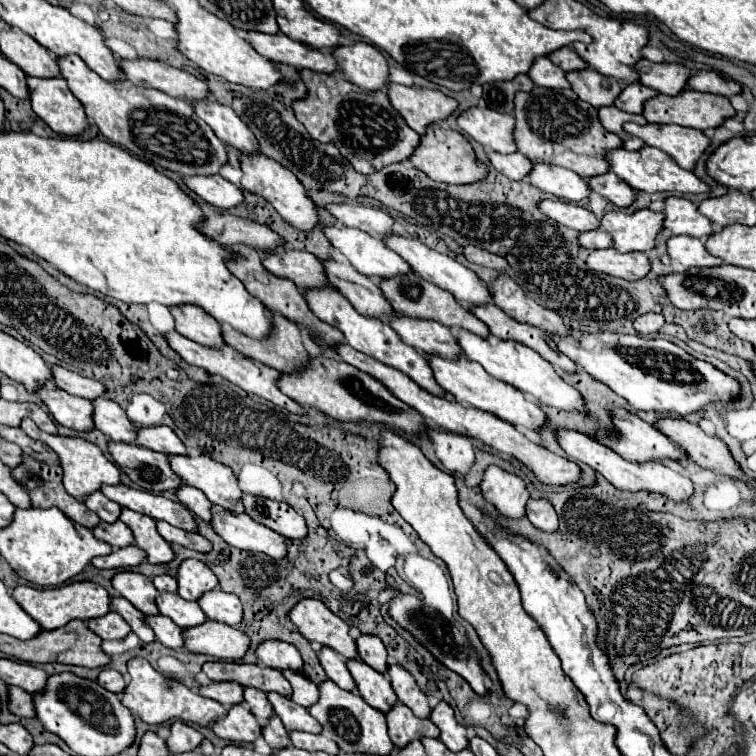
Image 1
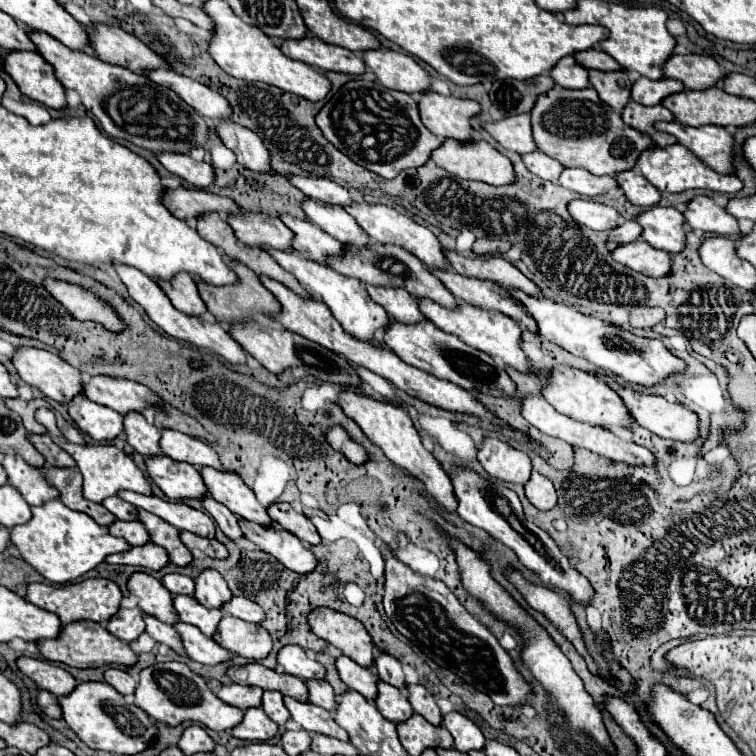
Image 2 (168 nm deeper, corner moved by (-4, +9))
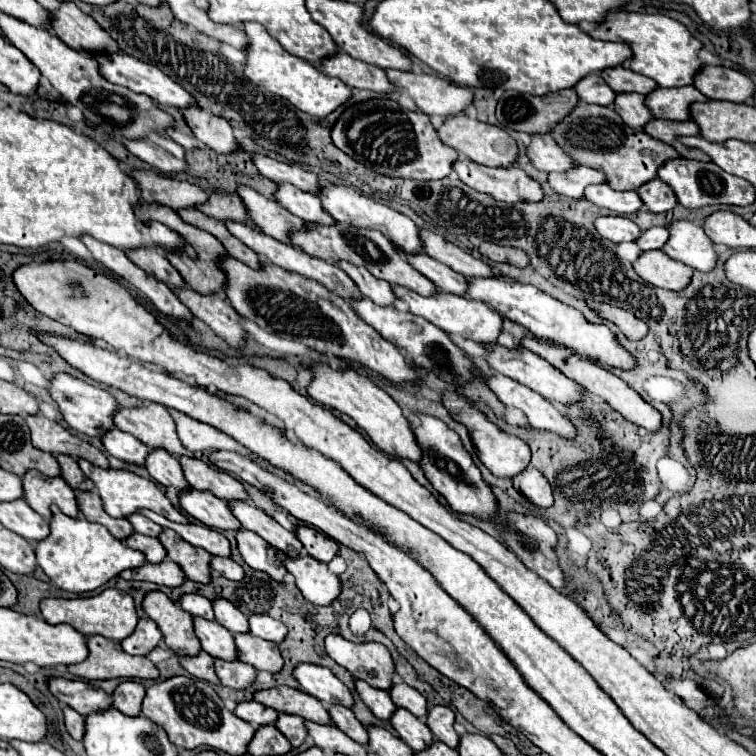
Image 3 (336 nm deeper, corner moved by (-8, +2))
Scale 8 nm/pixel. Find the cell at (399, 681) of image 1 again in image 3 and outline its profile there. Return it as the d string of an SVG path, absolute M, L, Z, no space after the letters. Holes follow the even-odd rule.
M433 706L429 708L427 716L425 716L425 724L429 726L429 730L433 732L433 736L441 742L445 742L447 746L457 748L459 742L459 734L453 730L453 710L447 706Z

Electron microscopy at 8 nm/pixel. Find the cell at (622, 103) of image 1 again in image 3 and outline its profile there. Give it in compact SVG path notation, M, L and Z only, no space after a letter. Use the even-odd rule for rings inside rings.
M695 86L657 88L645 96L645 106L655 118L689 120L689 104L707 100Z

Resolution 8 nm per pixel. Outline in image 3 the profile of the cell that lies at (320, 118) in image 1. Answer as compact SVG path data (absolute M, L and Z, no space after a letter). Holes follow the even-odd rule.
M387 96L363 100L363 102L357 102L357 104L351 104L349 108L345 108L343 114L337 118L337 122L331 128L331 140L347 156L355 158L357 162L361 162L367 168L373 168L377 174L391 176L391 178L439 180L451 172L451 164L459 158L459 154L453 148L445 146L439 140L433 124L429 122L429 118L423 112L407 110L399 102L395 102L393 98L387 98Z

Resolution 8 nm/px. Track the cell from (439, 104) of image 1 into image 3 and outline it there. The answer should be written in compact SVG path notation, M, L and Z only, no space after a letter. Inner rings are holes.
M465 114L449 116L441 124L437 134L439 134L441 142L445 142L447 146L455 148L459 154L471 158L473 162L479 162L479 164L485 164L485 166L509 166L517 158L517 144L503 128L493 126L493 124L485 124L485 122L479 122L479 120L473 120L473 118L467 118Z

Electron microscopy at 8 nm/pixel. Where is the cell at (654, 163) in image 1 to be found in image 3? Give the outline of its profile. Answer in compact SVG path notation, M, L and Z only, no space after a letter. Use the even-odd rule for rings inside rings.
M673 158L667 160L657 170L657 178L663 180L677 196L677 202L685 208L701 208L707 204L735 204L735 206L747 206L755 200L755 188L749 186L749 182L727 174L713 162L699 162L689 158Z

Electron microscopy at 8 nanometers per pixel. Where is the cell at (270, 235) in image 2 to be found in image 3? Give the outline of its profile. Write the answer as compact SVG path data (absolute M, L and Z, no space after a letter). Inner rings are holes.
M209 192L209 202L197 206L203 214L215 218L215 220L233 220L233 222L241 222L245 226L253 226L247 212L247 206L243 204L243 200L237 194L221 194L221 192Z

